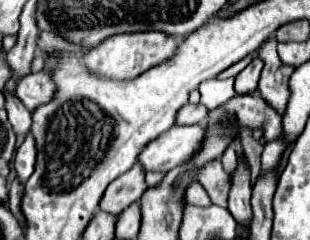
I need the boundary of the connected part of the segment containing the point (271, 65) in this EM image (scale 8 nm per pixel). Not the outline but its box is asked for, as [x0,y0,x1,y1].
[258,39,294,115]

